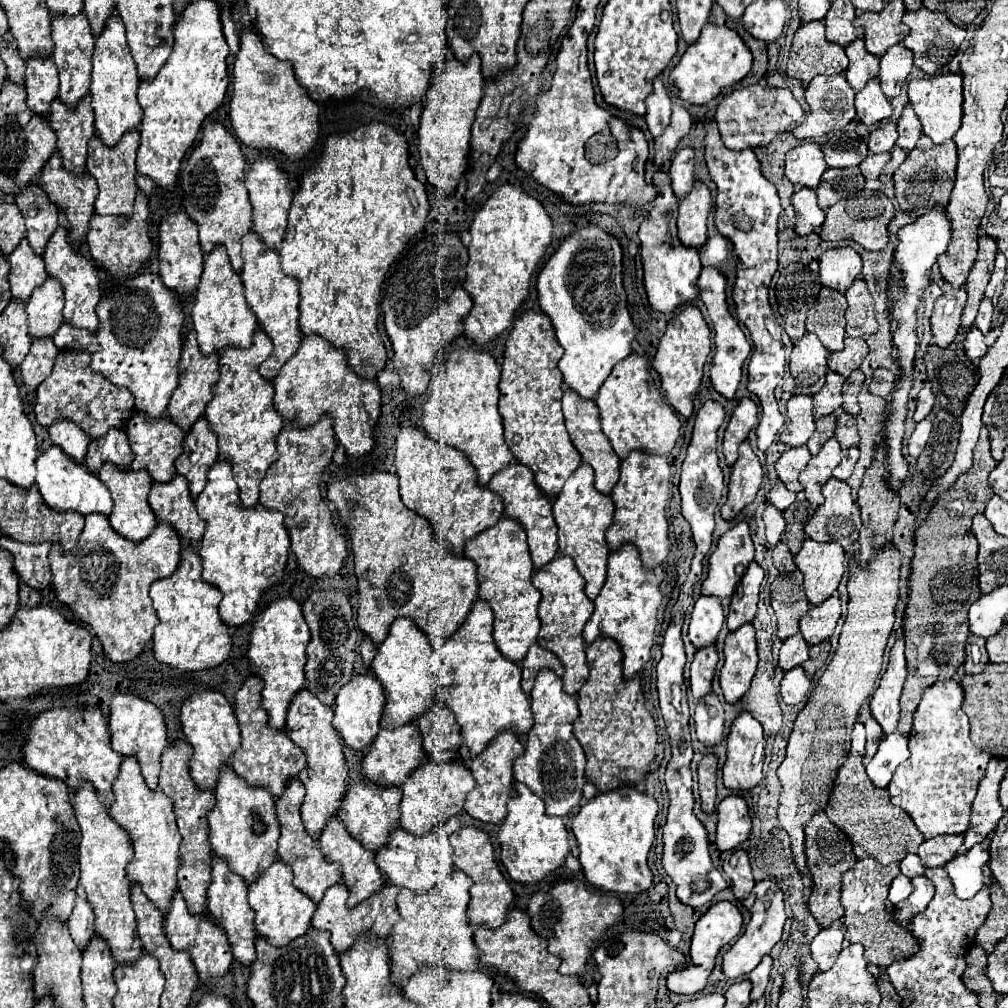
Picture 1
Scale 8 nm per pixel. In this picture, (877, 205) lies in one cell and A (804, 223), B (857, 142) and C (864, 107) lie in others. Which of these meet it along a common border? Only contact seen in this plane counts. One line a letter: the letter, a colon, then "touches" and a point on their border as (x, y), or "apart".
A: touches (824, 221)
B: apart
C: apart

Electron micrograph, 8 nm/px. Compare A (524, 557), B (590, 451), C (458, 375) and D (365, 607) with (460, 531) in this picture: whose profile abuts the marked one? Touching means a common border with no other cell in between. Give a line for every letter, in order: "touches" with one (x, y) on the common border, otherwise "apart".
A: touches (481, 532)
B: apart
C: touches (461, 451)
D: touches (422, 516)

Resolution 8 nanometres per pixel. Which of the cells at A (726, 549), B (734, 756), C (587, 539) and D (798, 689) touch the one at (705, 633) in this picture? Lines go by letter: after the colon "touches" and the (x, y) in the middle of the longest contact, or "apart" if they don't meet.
A: touches (712, 595)
B: apart
C: apart
D: apart

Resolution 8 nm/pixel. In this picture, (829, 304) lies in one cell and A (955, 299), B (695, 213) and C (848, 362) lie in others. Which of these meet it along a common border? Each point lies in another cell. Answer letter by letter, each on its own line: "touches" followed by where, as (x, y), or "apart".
A: apart
B: apart
C: touches (839, 350)

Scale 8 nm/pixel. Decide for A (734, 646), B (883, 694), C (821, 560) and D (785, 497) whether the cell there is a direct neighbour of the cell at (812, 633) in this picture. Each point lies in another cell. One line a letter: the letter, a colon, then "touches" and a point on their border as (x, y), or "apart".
A: apart
B: apart
C: touches (824, 601)
D: apart

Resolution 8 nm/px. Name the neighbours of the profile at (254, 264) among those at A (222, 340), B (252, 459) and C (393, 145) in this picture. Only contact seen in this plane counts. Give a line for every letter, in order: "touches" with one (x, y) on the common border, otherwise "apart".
A: touches (246, 299)
B: touches (268, 355)
C: touches (298, 290)

